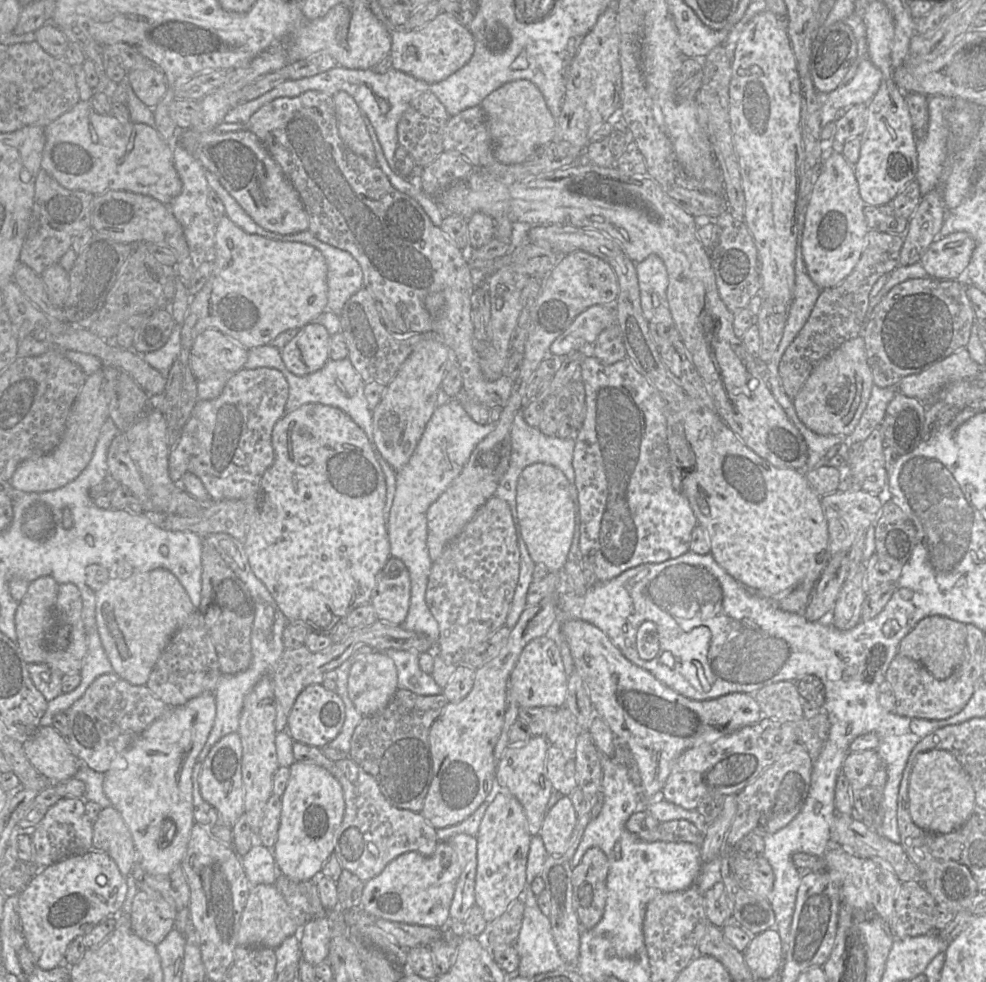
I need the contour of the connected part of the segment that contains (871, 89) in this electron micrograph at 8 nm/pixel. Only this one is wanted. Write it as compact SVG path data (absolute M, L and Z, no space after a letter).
M867 52L860 62L854 77L829 93L817 92L820 104L821 128L836 121L840 108L856 104L868 104L877 93L882 81L881 71L872 63Z

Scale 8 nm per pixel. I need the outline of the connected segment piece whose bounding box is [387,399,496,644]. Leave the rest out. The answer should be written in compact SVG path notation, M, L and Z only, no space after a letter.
M458 399L436 407L408 463L397 472L396 493L387 523L391 557L400 559L410 575L410 606L402 626L422 634L437 644L439 626L427 602L426 591L433 562L427 548L426 513L432 503L448 488L468 462L474 448L496 427L473 421Z

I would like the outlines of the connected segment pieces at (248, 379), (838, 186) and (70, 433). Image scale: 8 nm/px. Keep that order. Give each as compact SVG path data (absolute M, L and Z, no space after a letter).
M267 367L242 368L229 378L219 397L213 400L198 400L189 420L181 429L177 443L169 451L171 480L180 484L183 475L190 472L202 481L212 501L249 497L257 499L261 479L275 459L272 431L275 424L286 414L288 394L289 385L281 371Z
M831 151L823 159L806 208L802 233L802 256L807 273L820 288L832 288L854 270L866 245L869 228L855 177L854 166L841 152Z
M102 369L87 376L68 415L61 442L52 453L22 462L10 479L14 489L24 493L44 493L57 490L76 479L87 467L101 428L109 418L107 398L102 391L102 383Z

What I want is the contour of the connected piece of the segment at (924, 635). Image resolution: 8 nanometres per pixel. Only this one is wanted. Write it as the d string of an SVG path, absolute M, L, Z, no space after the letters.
M933 615L921 619L901 640L898 654L907 656L923 665L936 679L948 678L966 656L966 629L962 622Z

